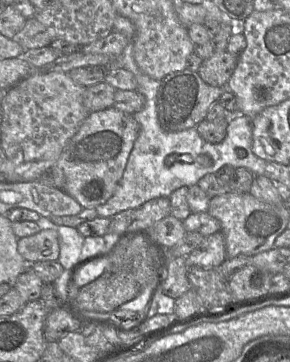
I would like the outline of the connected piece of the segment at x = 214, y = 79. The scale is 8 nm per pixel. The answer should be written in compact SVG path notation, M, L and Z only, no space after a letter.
M227 50L213 53L210 58L202 61L198 74L208 85L225 88L237 61L238 57Z

